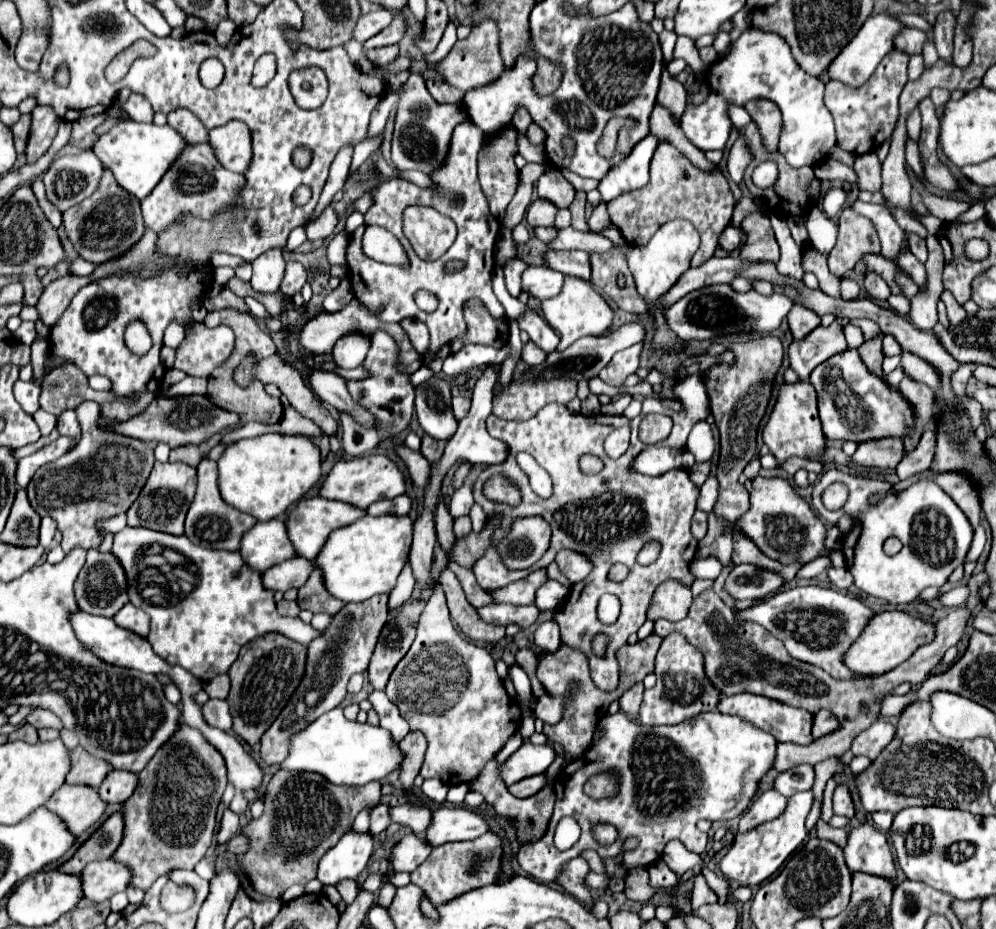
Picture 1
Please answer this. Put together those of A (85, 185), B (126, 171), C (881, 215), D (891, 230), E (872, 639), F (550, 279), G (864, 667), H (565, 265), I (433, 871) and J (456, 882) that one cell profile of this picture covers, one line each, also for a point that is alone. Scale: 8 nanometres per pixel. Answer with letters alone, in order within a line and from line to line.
A
B
C D
E G
F
H
I J

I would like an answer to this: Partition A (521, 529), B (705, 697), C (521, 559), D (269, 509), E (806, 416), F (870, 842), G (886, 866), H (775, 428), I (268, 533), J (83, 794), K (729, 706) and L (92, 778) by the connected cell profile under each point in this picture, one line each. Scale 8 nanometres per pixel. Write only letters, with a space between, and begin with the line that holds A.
A C
B
D
E H
F G
I
J
K
L

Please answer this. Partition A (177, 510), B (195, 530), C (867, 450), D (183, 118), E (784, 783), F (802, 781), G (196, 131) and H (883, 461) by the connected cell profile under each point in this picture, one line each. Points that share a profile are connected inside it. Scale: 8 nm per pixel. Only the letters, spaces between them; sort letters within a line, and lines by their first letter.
A
B
C H
D G
E F

